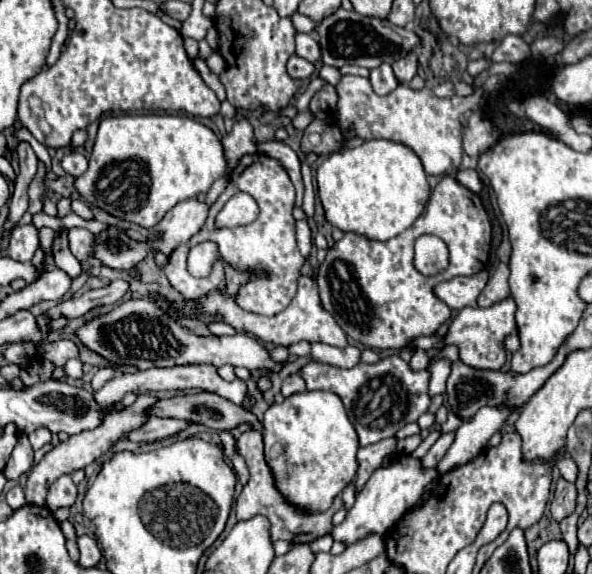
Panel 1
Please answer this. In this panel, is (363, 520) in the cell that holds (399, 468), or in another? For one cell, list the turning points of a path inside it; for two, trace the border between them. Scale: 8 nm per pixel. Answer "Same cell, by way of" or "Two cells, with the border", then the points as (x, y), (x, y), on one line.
Same cell, by way of (372, 495)

